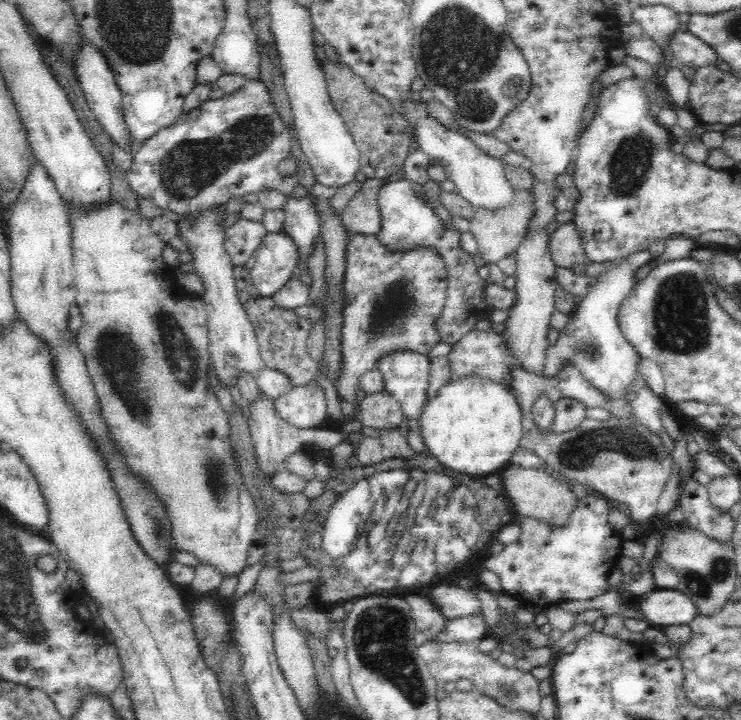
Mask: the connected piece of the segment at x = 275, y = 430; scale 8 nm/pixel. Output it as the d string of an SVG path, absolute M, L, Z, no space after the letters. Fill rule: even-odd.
M260 392L258 398L249 404L249 429L254 441L254 451L256 451L256 461L258 461L258 467L262 471L262 476L265 480L270 482L271 478L281 470L285 469L285 458L292 454L292 452L303 448L304 444L316 445L320 449L329 450L335 444L346 439L351 442L351 434L358 432L351 432L350 434L343 435L338 429L318 429L311 427L295 427L290 425L288 421L285 421L278 415L276 407L274 407L272 398L267 398L266 394Z

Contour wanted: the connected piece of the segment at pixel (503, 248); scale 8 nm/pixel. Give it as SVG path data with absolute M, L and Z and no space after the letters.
M515 189L516 198L499 209L475 208L472 215L469 231L474 235L478 252L488 263L498 263L501 259L513 254L524 240L528 222L534 210L534 197L531 189Z

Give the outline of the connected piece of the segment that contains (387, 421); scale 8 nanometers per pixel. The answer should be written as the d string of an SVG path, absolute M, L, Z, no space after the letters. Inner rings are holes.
M386 390L366 393L360 406L360 421L362 426L371 426L376 429L390 430L399 427L404 420L404 411L396 398Z

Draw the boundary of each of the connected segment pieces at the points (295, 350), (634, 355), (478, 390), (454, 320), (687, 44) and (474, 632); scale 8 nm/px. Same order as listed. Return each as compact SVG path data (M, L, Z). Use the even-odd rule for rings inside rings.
M236 266L233 269L233 276L236 282L238 299L254 326L262 364L288 375L293 388L306 386L314 381L318 362L308 355L307 347L307 338L312 328L312 322L308 318L300 318L294 309L279 308L271 297L259 295L248 270L244 267Z
M649 250L628 254L626 258L612 260L612 268L606 268L600 276L592 278L576 310L569 314L568 323L558 331L556 342L548 342L546 345L542 369L546 377L558 374L558 370L569 362L597 391L609 398L626 400L625 389L638 378L637 364L640 356L620 331L618 314L620 306L630 296L637 282L637 270L652 259Z
M464 376L448 382L438 390L435 398L428 399L422 409L419 426L426 450L440 464L460 474L488 476L500 472L511 463L512 453L518 448L522 438L522 415L520 404L516 402L516 396L512 395L510 386L492 382L489 378Z
M399 179L379 188L377 201L381 226L380 232L376 235L388 251L404 253L422 247L438 252L444 259L444 265L448 270L448 290L445 306L440 312L440 318L436 320L436 333L440 335L441 342L453 345L464 334L472 331L479 321L488 318L489 308L485 302L484 290L489 281L478 276L474 258L462 250L460 231L444 228L442 220L434 213L432 207L417 197L413 185L414 183L408 179Z
M679 29L669 36L670 51L675 60L675 64L699 66L714 65L718 59L716 51L708 44L701 42L700 38L691 32L681 32Z
M482 613L458 618L447 618L439 635L443 642L477 643L488 636L488 627Z

